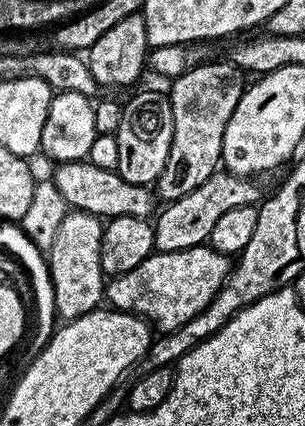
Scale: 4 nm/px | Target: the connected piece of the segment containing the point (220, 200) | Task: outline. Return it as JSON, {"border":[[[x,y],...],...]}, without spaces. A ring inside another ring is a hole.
{"border":[[[218,169],[210,177],[206,177],[206,181],[202,181],[202,185],[198,185],[198,189],[190,189],[190,193],[186,193],[186,197],[178,197],[177,199],[171,200],[165,206],[168,208],[164,212],[161,210],[154,219],[156,251],[181,251],[182,249],[190,249],[191,247],[207,244],[208,238],[210,237],[210,229],[214,229],[216,222],[227,211],[230,209],[242,209],[242,205],[256,207],[261,202],[262,194],[260,195],[260,187],[256,183],[259,182],[255,178],[234,175],[227,169]]]}

